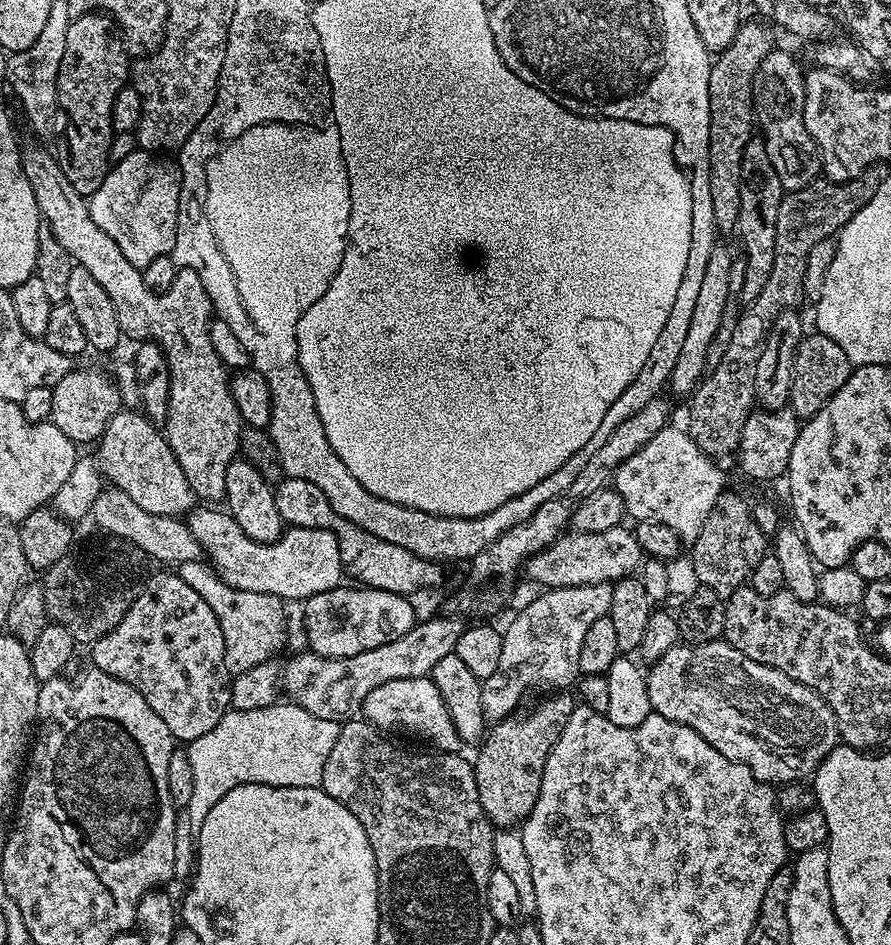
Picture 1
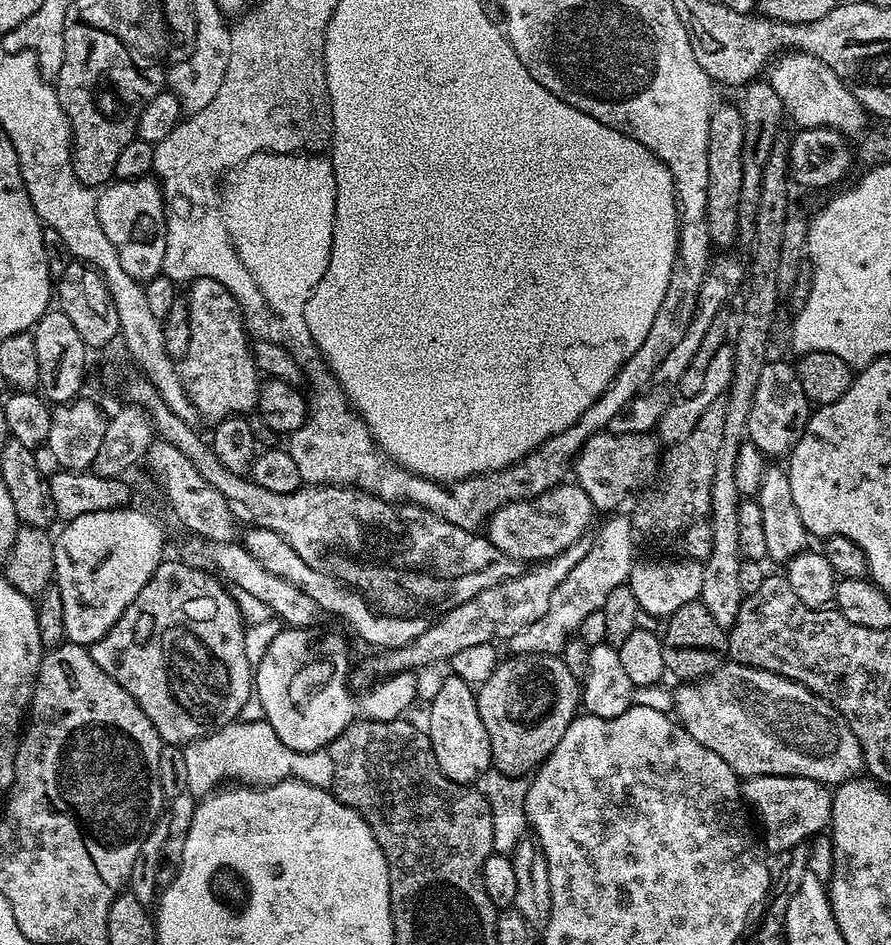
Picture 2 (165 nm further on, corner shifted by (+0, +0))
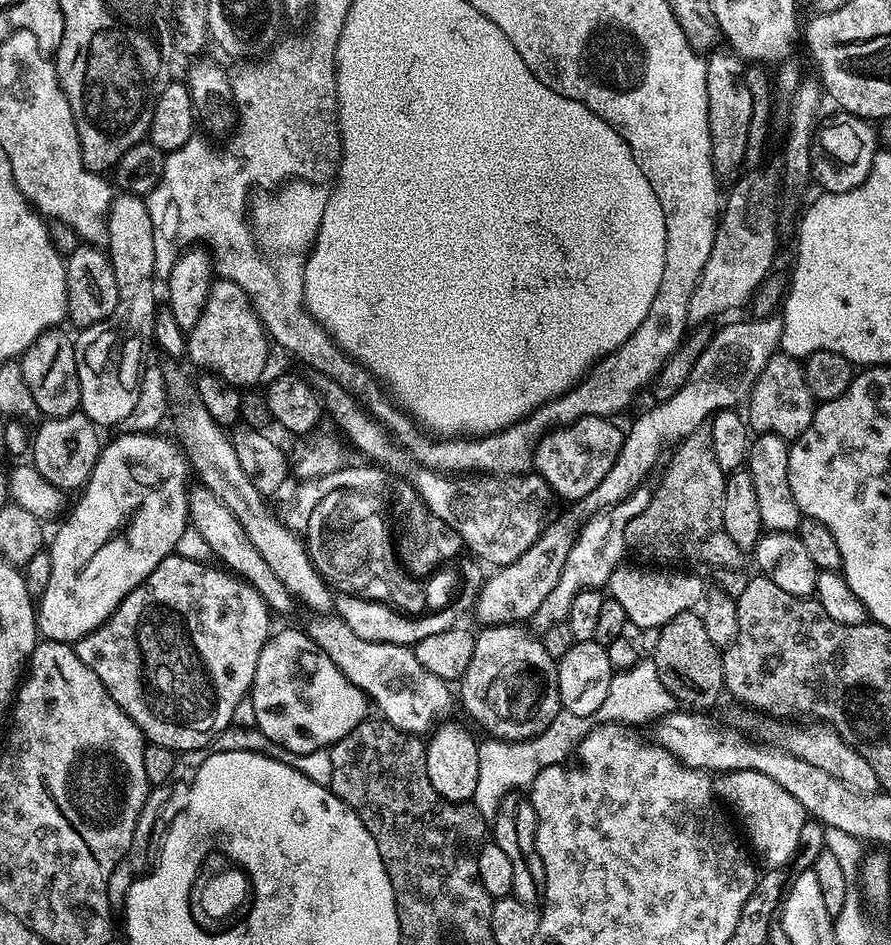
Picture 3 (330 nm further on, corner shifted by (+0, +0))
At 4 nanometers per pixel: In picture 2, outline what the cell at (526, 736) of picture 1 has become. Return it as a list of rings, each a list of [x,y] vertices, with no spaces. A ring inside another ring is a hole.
[[[547,652],[508,654],[505,660],[503,657],[497,663],[490,678],[486,678],[484,684],[475,689],[475,693],[478,718],[482,718],[482,726],[486,726],[486,734],[490,738],[491,767],[507,776],[524,776],[543,764],[554,746],[562,742],[562,734],[566,734],[570,722],[576,719],[582,700],[577,673],[559,655]]]

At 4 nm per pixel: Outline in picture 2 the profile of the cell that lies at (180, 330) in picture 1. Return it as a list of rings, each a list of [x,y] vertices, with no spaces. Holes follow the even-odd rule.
[[[198,278],[191,281],[187,289],[188,313],[190,314],[190,350],[182,368],[184,389],[197,413],[211,422],[219,422],[227,416],[243,416],[256,408],[256,395],[260,393],[262,373],[256,368],[248,329],[244,326],[244,315],[240,303],[214,278]]]

